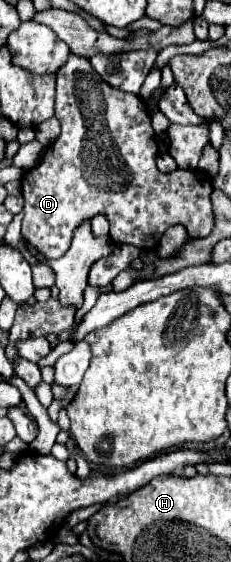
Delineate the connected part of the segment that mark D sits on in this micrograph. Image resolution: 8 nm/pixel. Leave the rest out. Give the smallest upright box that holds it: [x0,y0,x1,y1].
[20,55,214,259]

